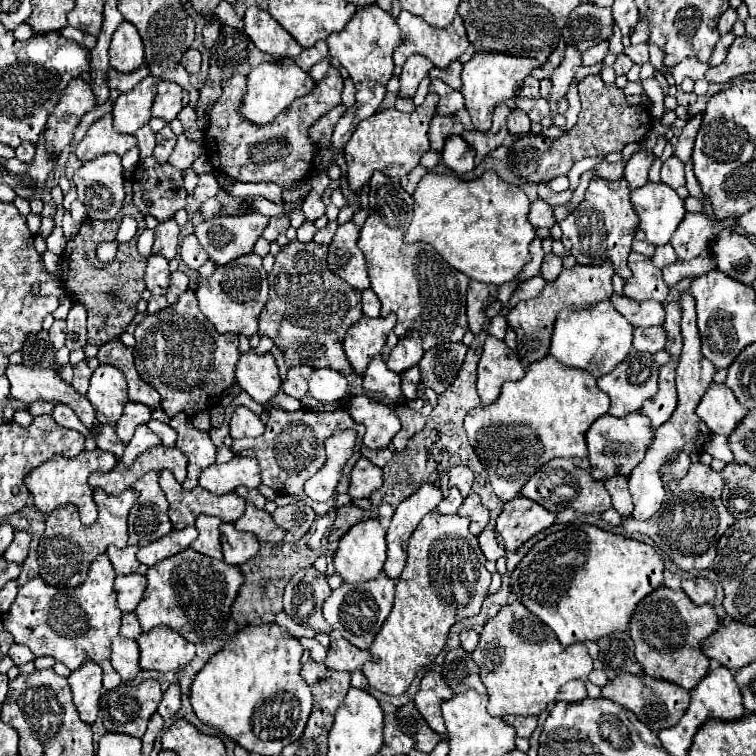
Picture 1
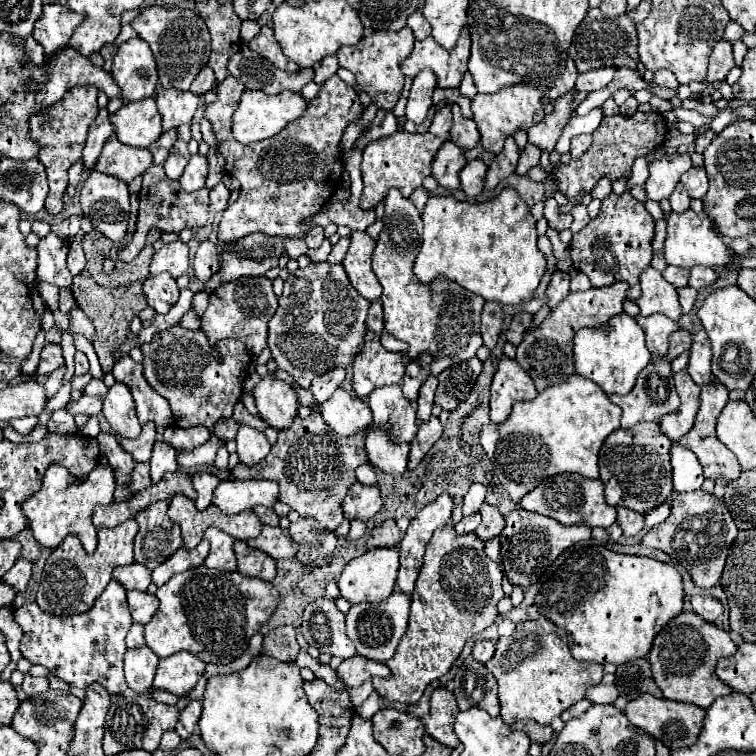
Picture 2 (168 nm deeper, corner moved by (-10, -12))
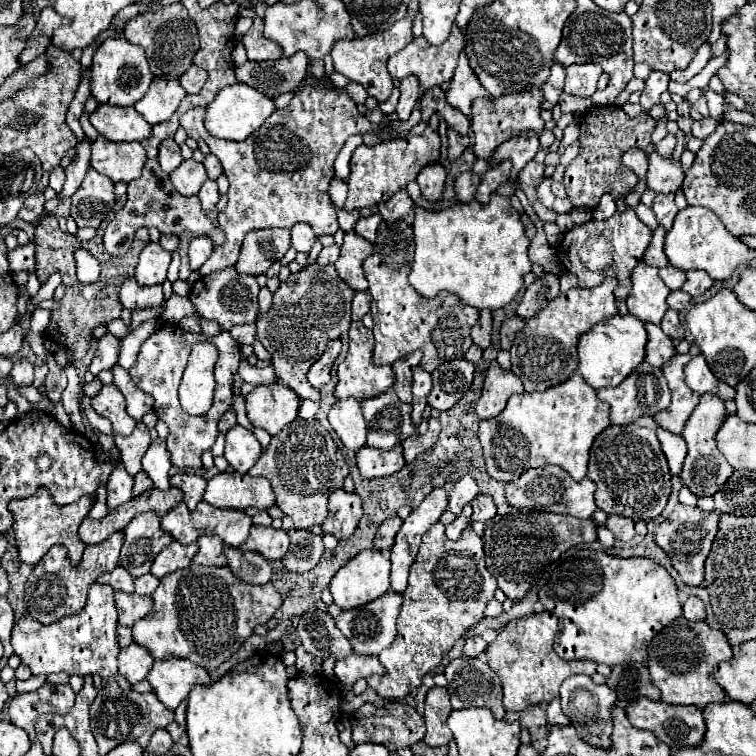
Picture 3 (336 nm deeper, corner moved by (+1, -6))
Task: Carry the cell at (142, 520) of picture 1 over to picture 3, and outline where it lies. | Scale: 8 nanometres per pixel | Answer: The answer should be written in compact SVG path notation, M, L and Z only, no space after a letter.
M140 514L124 528L124 546L120 552L120 566L124 566L132 578L150 572L156 554L164 548L164 530L156 514Z

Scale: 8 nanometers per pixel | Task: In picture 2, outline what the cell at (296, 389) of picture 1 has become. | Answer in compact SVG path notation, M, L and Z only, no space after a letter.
M333 368L331 372L323 374L323 376L317 376L313 382L311 382L311 392L313 392L313 398L315 402L325 402L345 380L345 370L343 368Z

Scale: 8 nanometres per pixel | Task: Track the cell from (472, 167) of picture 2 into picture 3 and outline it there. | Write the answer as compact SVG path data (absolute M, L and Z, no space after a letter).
M464 172L464 174L460 174L460 176L456 178L456 182L454 182L456 198L458 198L460 202L472 202L480 180L482 180L482 178L480 178L478 174L474 174L474 172Z

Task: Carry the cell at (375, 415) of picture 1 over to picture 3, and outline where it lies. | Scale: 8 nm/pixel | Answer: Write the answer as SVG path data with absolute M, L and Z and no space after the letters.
M364 446L356 452L356 462L362 478L390 476L402 470L402 466L406 464L402 456L402 446L394 446L392 450L376 450L376 448Z

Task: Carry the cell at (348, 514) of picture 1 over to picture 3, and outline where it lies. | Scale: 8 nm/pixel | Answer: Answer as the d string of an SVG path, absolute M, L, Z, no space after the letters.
M398 516L384 520L384 524L378 528L374 548L380 550L380 552L388 552L394 546L394 538L396 538L400 526L402 526L402 518L398 518Z

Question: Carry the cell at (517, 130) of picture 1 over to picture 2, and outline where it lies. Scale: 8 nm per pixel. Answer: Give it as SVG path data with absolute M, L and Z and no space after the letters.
M527 142L527 146L521 150L521 158L519 158L519 164L517 164L517 174L527 174L527 170L531 166L537 166L539 164L539 158L541 158L541 150Z

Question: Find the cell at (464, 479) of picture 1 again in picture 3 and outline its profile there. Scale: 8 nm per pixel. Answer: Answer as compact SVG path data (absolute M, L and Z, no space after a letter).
M464 476L460 482L454 484L454 488L450 490L448 496L450 496L448 508L458 516L462 512L462 508L478 496L478 484L472 476Z

